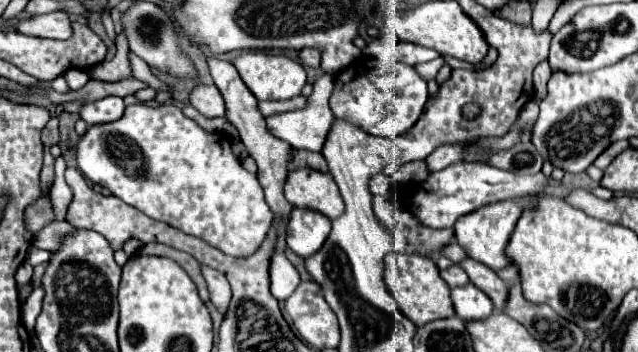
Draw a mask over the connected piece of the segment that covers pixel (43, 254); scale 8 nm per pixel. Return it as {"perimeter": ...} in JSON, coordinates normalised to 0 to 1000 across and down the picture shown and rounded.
{"perimeter":[[[49,696],[45,713],[42,716],[42,730],[39,744],[55,759],[60,750],[77,741],[78,719],[75,713],[61,707],[53,696]]]}

